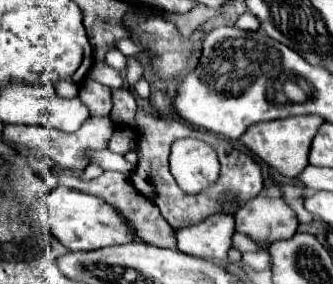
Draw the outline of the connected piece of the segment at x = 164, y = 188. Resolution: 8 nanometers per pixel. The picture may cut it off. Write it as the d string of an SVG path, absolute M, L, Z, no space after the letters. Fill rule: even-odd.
M142 110L136 112L136 120L138 124L144 128L144 130L138 130L138 140L140 140L140 162L138 162L138 168L134 170L134 174L130 176L130 182L134 184L134 188L148 200L152 200L162 216L166 218L166 222L174 229L186 228L186 226L192 226L192 224L200 224L204 218L212 216L214 214L220 214L222 210L232 210L232 212L238 212L248 200L256 198L260 194L260 190L264 188L264 180L262 180L262 170L260 166L254 162L254 158L250 154L246 154L244 150L236 150L228 140L224 138L218 138L210 132L204 132L204 130L196 130L180 120L164 120L164 118L154 118ZM186 136L192 136L192 138L198 138L198 140L204 140L208 142L218 158L220 158L220 176L216 183L206 190L198 193L198 196L188 196L184 194L178 184L172 180L170 176L170 170L168 170L168 154L170 154L170 146L174 140L178 138L186 138Z

